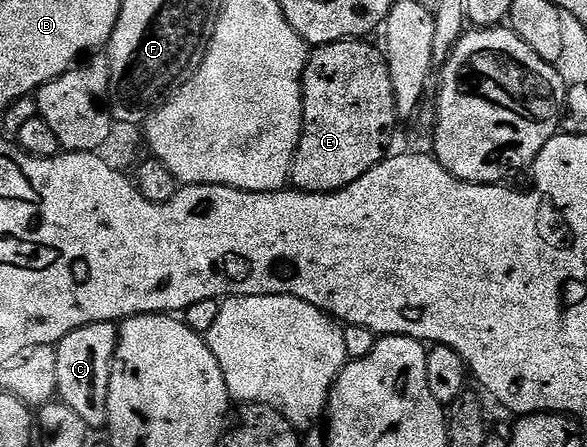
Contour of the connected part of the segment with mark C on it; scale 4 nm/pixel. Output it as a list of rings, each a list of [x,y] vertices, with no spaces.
[[[94,322],[90,326],[82,326],[78,330],[66,334],[66,338],[62,338],[59,344],[55,345],[58,354],[58,386],[56,387],[56,394],[59,403],[70,406],[70,410],[74,410],[74,414],[78,414],[78,418],[82,418],[82,422],[86,422],[89,429],[92,430],[96,430],[96,428],[103,429],[108,422],[110,370],[114,362],[119,337],[120,329],[115,323]]]

